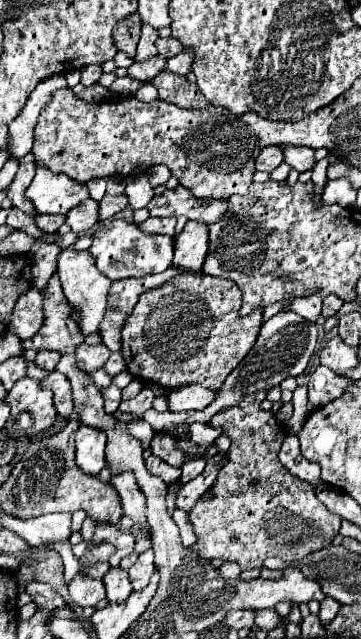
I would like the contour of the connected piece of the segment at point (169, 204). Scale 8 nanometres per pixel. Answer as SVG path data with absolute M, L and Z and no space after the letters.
M177 185L175 189L167 189L161 195L155 195L149 205L147 205L151 217L181 217L185 215L187 219L193 221L203 221L203 223L215 223L217 219L221 219L221 215L225 215L225 211L229 209L229 201L217 201L217 199L197 199L193 195L193 191Z

